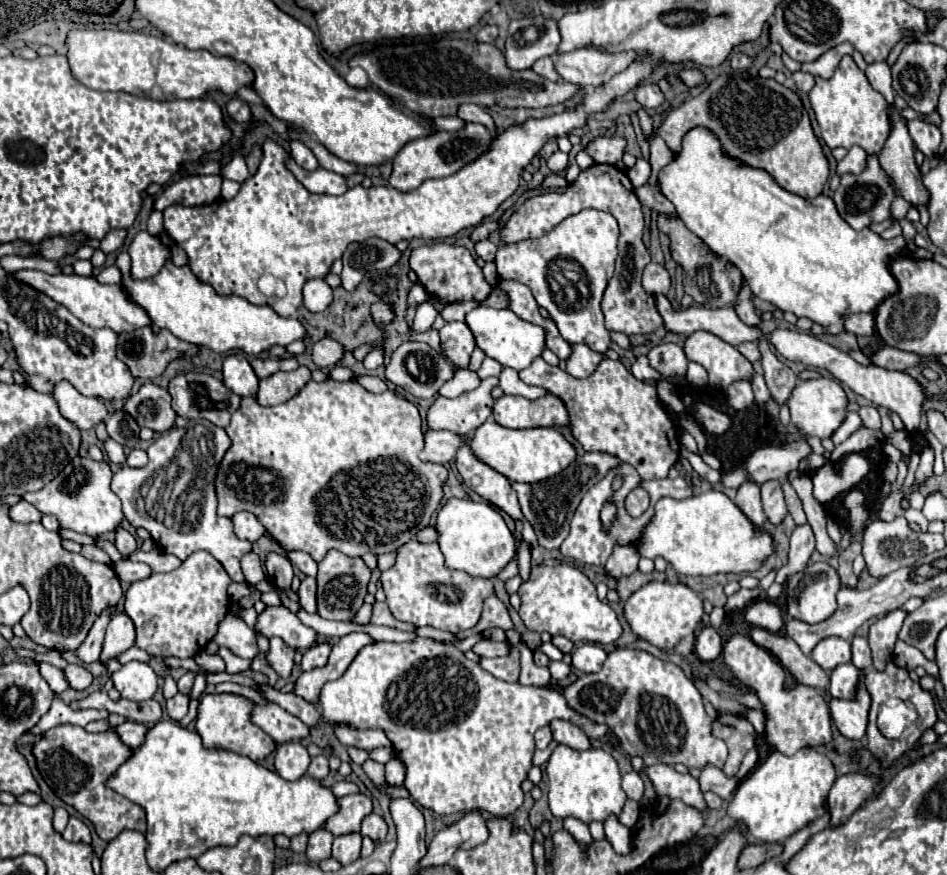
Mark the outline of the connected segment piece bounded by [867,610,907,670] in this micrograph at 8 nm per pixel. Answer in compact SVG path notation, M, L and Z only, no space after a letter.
M895 610L889 612L887 616L879 618L871 628L869 628L869 646L871 646L871 654L873 654L873 668L881 670L885 668L885 664L891 662L891 652L893 646L897 642L897 632L903 624L903 618L907 616L907 612L903 610Z

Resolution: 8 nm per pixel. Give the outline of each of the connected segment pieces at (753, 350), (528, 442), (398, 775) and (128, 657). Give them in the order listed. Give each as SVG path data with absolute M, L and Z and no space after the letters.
M743 342L743 344L737 346L737 350L739 350L739 352L741 352L749 362L755 362L755 360L761 358L759 348L757 348L757 342Z
M487 420L475 430L471 438L471 450L479 460L515 482L539 482L555 476L557 472L565 470L577 456L575 446L567 442L567 438L555 428L511 430L499 426L495 420Z
M393 758L393 760L389 760L385 764L385 780L391 786L401 786L403 784L403 780L405 780L405 766L397 758Z
M131 646L125 654L119 656L119 662L121 662L121 664L127 664L127 662L131 662L131 660L149 662L149 660L151 660L151 654L147 654L145 650L141 650L141 648L137 648L137 646Z

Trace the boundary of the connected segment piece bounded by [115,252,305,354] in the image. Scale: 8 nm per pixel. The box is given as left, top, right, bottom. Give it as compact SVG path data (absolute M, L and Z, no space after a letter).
M121 252L115 260L115 266L121 270L123 274L123 290L129 296L131 302L135 302L137 306L141 306L147 316L151 318L151 322L157 328L167 328L171 334L175 334L179 340L191 342L195 346L205 346L211 348L213 352L231 352L231 350L243 350L245 354L259 354L263 350L267 350L269 346L287 346L293 340L301 340L305 336L305 328L299 324L299 320L295 318L281 318L277 316L269 306L255 306L251 302L247 302L241 296L219 296L209 284L203 284L191 270L189 266L173 266L171 258L167 261L167 266L163 266L163 270L147 280L135 280L131 276L131 262L129 262L129 254Z

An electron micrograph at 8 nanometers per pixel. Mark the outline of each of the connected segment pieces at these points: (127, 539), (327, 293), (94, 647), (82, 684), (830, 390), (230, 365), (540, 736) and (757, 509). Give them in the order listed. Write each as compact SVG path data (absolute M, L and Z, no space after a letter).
M115 528L115 546L117 546L117 550L123 554L123 556L129 556L135 548L137 548L137 544L135 544L135 538L125 530L125 528Z
M323 278L307 280L303 286L303 304L309 312L323 312L331 304L331 288Z
M115 606L113 608L105 608L105 612L101 612L101 616L97 616L97 620L91 626L85 642L77 650L77 654L79 654L79 658L83 662L97 662L99 660L101 646L103 646L103 636L105 636L105 628L107 628L113 612L115 612Z
M69 664L63 670L63 676L65 676L71 690L85 690L93 680L92 674L89 674L85 668L81 668L77 664Z
M815 378L815 380L799 382L793 388L787 400L787 406L791 410L791 424L795 424L803 436L815 436L823 440L823 438L829 438L843 422L847 396L839 382L829 380L829 378Z
M231 354L223 362L223 384L239 396L255 396L259 378L255 376L245 354Z
M543 726L543 728L539 728L539 730L535 732L535 744L537 744L539 750L545 750L551 740L553 740L553 736L551 736L549 726Z
M745 482L737 488L737 496L735 496L735 504L749 516L749 520L755 526L763 526L765 524L765 512L761 506L761 492L759 492L759 484L755 482Z

